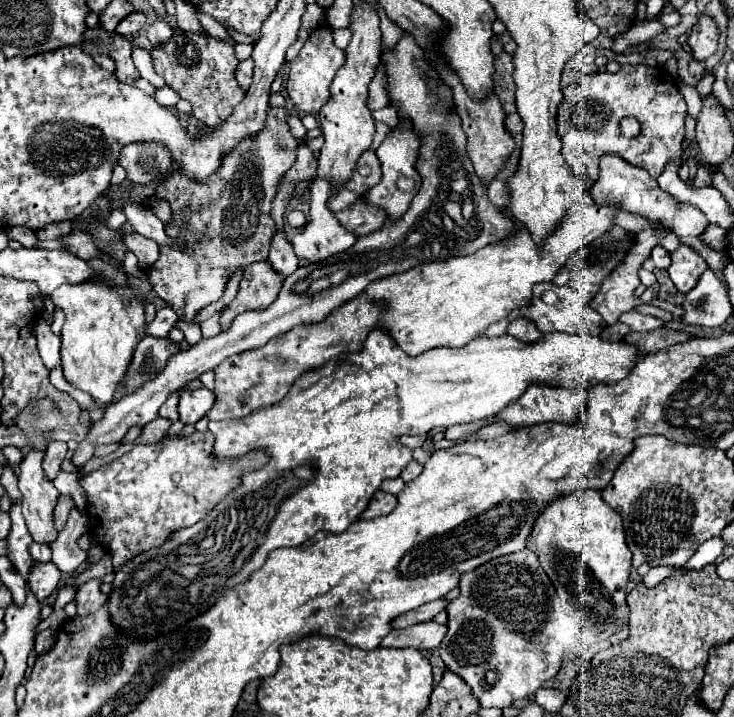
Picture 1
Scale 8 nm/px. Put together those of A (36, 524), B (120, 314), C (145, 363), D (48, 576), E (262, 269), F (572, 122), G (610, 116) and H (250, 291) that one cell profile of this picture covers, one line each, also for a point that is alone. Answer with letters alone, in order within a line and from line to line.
A
B
C
D
E H
F G

